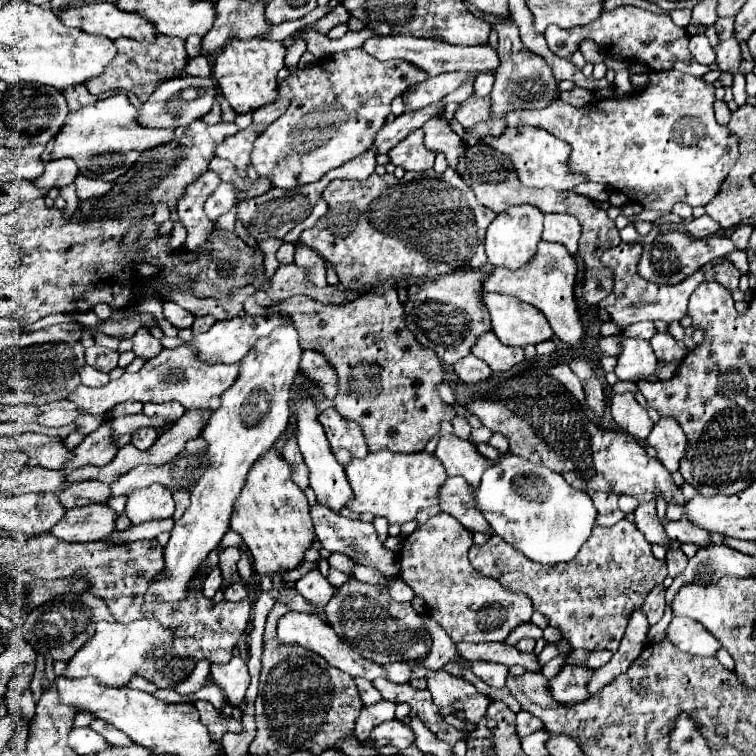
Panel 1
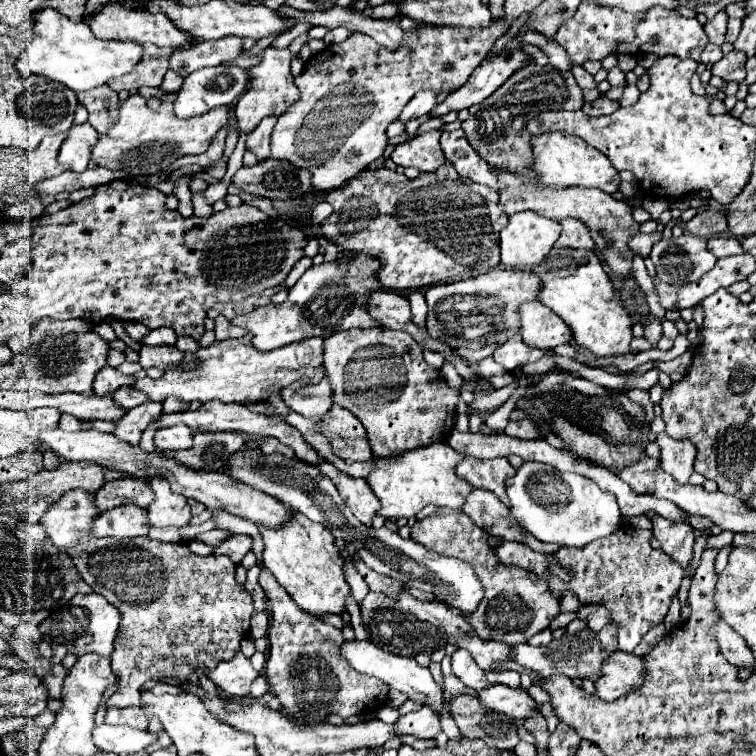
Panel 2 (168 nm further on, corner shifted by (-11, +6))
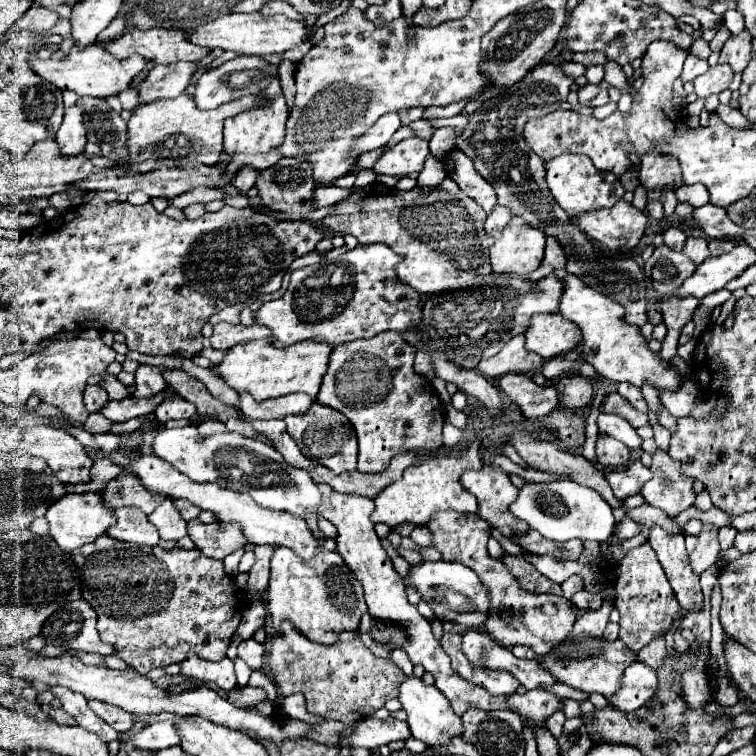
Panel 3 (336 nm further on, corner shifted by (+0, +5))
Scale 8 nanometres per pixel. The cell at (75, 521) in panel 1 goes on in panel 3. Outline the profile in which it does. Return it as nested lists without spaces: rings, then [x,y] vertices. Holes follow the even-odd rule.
[[[118,508],[116,512],[116,526],[108,530],[108,536],[122,540],[122,542],[132,542],[140,546],[156,546],[160,536],[156,532],[156,526],[146,518],[142,510],[136,508]]]

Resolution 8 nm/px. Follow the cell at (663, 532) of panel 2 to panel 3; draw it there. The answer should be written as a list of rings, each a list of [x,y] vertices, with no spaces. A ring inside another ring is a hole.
[[[662,528],[650,530],[650,546],[658,554],[658,560],[672,584],[672,590],[684,610],[704,608],[704,594],[700,588],[700,578],[692,572],[688,562],[688,552],[684,548],[684,536],[670,536]]]

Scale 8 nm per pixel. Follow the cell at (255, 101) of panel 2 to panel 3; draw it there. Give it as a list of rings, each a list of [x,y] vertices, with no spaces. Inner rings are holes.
[[[274,76],[270,86],[262,92],[262,96],[268,98],[266,106],[258,106],[256,110],[246,110],[238,114],[236,118],[228,118],[224,124],[224,152],[234,154],[258,154],[258,152],[270,152],[278,148],[284,142],[286,136],[286,120],[288,120],[288,108],[286,100],[282,96],[280,80]]]

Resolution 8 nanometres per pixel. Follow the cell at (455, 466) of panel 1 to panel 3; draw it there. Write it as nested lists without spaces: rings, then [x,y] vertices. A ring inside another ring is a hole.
[[[484,464],[482,470],[468,470],[468,472],[462,474],[460,482],[462,482],[462,486],[468,492],[472,492],[478,498],[478,516],[482,520],[486,520],[492,528],[498,528],[510,540],[516,540],[520,534],[528,532],[528,526],[524,526],[524,522],[520,522],[518,518],[514,518],[512,512],[510,512],[510,504],[516,500],[518,488],[512,486],[508,474],[500,466],[496,466],[496,464],[494,466]]]

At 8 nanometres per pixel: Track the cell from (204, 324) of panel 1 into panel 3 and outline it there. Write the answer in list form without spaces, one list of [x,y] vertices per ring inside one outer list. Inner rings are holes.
[[[216,324],[214,326],[214,334],[210,338],[212,346],[216,350],[230,350],[232,346],[240,344],[242,340],[254,340],[254,338],[268,338],[270,336],[270,330],[266,326],[252,326],[252,328],[246,328],[242,324]]]

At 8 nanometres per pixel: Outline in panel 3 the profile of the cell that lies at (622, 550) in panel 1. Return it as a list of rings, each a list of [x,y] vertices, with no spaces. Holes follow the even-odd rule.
[[[648,542],[632,548],[624,556],[624,560],[620,562],[618,578],[614,582],[614,590],[616,590],[614,606],[620,612],[620,640],[634,652],[642,650],[656,636],[664,636],[670,630],[672,622],[678,616],[682,616],[682,608],[676,602],[670,582],[666,580],[666,574],[656,558],[656,552]]]

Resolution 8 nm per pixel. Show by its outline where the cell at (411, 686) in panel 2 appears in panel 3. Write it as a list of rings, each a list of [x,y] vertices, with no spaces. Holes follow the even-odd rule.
[[[406,676],[402,686],[400,686],[400,702],[402,708],[408,714],[408,726],[412,730],[412,736],[422,740],[428,746],[438,746],[438,744],[448,744],[452,738],[464,734],[464,726],[460,716],[454,714],[448,698],[440,694],[434,686],[424,686],[422,678],[416,676]]]

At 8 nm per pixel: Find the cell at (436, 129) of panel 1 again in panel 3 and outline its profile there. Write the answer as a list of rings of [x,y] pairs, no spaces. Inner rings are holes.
[[[454,150],[446,156],[446,164],[448,164],[448,176],[458,184],[458,188],[470,196],[472,200],[476,200],[486,214],[492,212],[492,208],[496,206],[496,192],[494,188],[478,174],[478,170],[474,168],[472,160],[462,154],[460,150]]]

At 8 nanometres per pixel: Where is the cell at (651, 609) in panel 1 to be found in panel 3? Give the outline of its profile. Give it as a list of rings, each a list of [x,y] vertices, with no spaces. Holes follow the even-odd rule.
[[[656,638],[656,642],[650,642],[648,646],[644,646],[642,652],[638,652],[638,660],[654,670],[658,670],[664,664],[664,658],[666,658],[664,638]]]

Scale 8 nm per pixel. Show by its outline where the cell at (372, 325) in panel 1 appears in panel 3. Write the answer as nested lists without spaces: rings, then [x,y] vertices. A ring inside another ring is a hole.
[[[384,332],[384,334],[378,334],[370,340],[354,340],[354,342],[348,342],[348,344],[340,344],[336,346],[336,350],[332,352],[332,364],[328,366],[328,374],[324,376],[324,382],[320,386],[320,394],[318,394],[318,402],[324,404],[324,406],[334,406],[336,410],[340,410],[346,418],[350,418],[356,434],[358,434],[358,448],[360,448],[360,454],[358,454],[358,472],[364,472],[364,474],[378,474],[378,472],[384,472],[390,464],[390,458],[398,452],[404,452],[404,450],[434,450],[434,448],[440,448],[442,446],[442,424],[444,424],[444,404],[442,400],[438,398],[434,386],[430,380],[422,378],[420,374],[414,372],[412,364],[414,364],[414,354],[416,354],[416,348],[410,346],[408,342],[404,342],[402,334],[400,332]]]

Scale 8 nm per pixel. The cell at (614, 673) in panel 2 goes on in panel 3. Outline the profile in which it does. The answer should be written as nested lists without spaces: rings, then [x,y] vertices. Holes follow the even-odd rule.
[[[634,662],[632,666],[628,666],[622,678],[622,688],[614,696],[610,696],[608,702],[622,712],[634,712],[654,696],[656,686],[656,670],[642,662]]]

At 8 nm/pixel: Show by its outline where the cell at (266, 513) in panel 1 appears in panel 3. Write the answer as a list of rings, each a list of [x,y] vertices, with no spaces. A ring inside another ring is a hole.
[[[278,546],[272,558],[266,600],[274,630],[280,630],[280,624],[288,620],[302,636],[318,644],[336,644],[340,632],[358,630],[360,618],[368,610],[360,582],[344,566],[340,554],[328,550],[322,550],[312,560],[302,560],[292,550]]]

